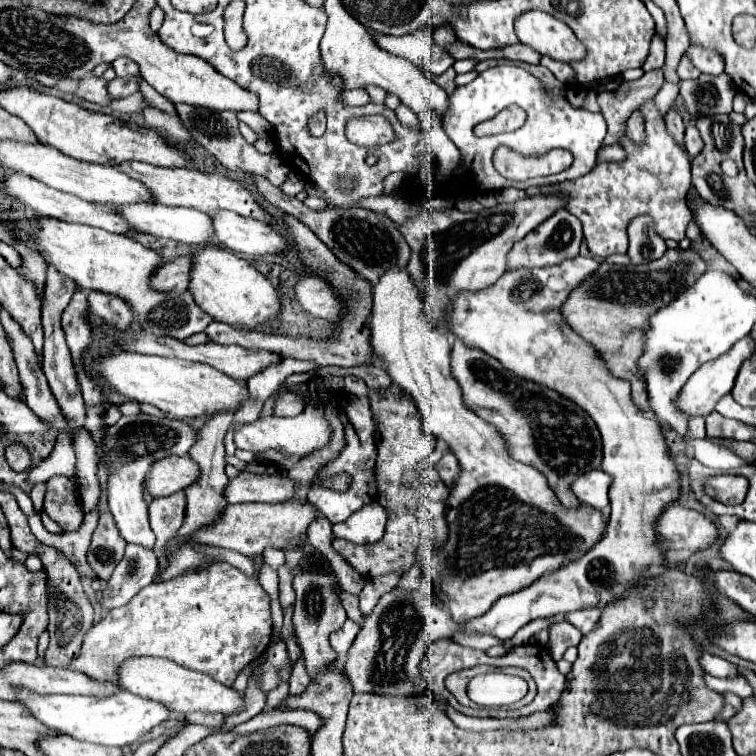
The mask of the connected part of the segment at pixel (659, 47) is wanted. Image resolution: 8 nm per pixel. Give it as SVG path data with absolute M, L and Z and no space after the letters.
M654 36L652 38L652 46L650 46L650 54L644 62L644 70L656 70L656 68L662 68L664 66L664 58L666 58L666 52L664 52L664 40L660 36Z

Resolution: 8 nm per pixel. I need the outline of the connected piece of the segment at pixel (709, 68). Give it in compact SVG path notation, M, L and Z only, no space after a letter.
M690 46L690 48L686 50L686 54L690 56L690 60L694 62L694 66L696 66L700 72L706 72L706 74L722 74L722 72L724 72L724 62L722 62L722 58L718 58L718 54L710 52L710 50L702 50L702 48Z

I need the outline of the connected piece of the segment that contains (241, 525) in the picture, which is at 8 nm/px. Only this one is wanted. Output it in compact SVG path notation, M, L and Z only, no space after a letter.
M282 502L282 504L234 504L228 506L220 520L206 530L194 534L194 540L208 546L220 546L236 550L250 558L264 556L266 548L286 550L286 546L302 546L308 536L308 526L316 520L316 508L312 504Z

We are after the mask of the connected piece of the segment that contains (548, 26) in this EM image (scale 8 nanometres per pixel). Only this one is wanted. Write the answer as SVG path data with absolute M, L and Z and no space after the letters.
M530 10L516 20L516 34L522 44L560 62L576 62L586 56L584 44L574 32L554 16Z

